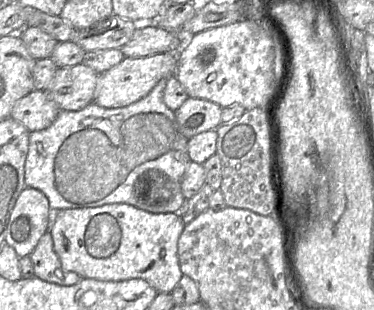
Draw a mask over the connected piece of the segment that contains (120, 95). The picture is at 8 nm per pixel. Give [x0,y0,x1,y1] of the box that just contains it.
[94,53,176,108]

